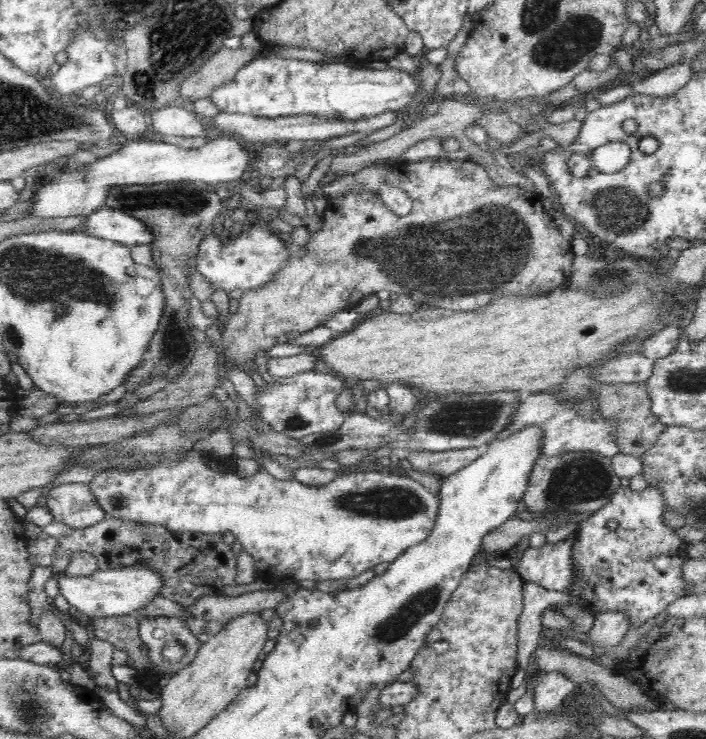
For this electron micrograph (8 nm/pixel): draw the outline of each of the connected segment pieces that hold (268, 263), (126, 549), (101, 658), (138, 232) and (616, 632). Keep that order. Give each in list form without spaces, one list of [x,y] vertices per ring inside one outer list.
[[[251,224],[248,230],[222,244],[214,233],[208,233],[198,244],[196,269],[212,281],[213,287],[220,287],[228,292],[240,288],[243,292],[255,289],[269,281],[273,274],[287,261],[291,244],[284,242],[272,229],[257,229]]]
[[[113,517],[83,529],[75,529],[70,536],[58,539],[50,565],[51,571],[57,572],[57,577],[60,576],[70,562],[72,553],[78,551],[94,554],[100,569],[150,565],[166,579],[162,597],[184,607],[192,607],[209,595],[220,597],[224,594],[224,586],[236,586],[236,554],[224,542],[222,533],[180,532],[164,525]]]
[[[91,637],[91,656],[86,669],[94,682],[96,682],[95,686],[106,688],[106,690],[118,694],[120,684],[118,684],[118,680],[112,675],[111,669],[113,667],[111,660],[115,649],[112,643],[106,640],[100,640],[97,637]]]
[[[108,206],[100,207],[88,216],[86,233],[130,247],[138,244],[150,247],[156,240],[154,232],[142,220]]]
[[[626,609],[595,610],[595,621],[584,640],[586,646],[605,646],[607,648],[617,645],[632,626],[630,624],[630,611]]]

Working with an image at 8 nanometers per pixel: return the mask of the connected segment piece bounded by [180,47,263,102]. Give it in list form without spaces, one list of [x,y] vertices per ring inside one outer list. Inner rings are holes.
[[[224,47],[220,49],[220,52],[212,56],[202,69],[184,80],[182,88],[180,88],[182,97],[188,98],[192,102],[210,97],[210,94],[214,90],[218,90],[220,86],[234,82],[236,74],[244,68],[244,64],[250,64],[250,61],[262,54],[262,49],[256,50],[256,48]]]

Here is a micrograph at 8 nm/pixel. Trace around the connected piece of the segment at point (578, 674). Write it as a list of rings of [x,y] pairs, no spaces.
[[[541,644],[536,648],[533,658],[539,672],[558,670],[566,673],[566,677],[570,677],[579,685],[590,684],[604,692],[604,696],[611,701],[612,705],[619,708],[621,712],[634,712],[634,710],[637,710],[637,712],[640,712],[640,710],[643,710],[643,712],[658,712],[658,710],[663,709],[662,704],[651,699],[640,685],[629,682],[625,676],[612,674],[612,670],[600,662],[586,659],[581,655],[568,651],[564,647]]]

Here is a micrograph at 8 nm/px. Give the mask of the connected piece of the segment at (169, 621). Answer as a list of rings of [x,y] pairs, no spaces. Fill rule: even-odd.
[[[150,615],[138,619],[140,638],[150,648],[150,659],[158,669],[176,672],[194,660],[201,645],[196,635],[185,628],[182,619]],[[168,642],[178,642],[184,648],[184,656],[178,662],[164,661],[164,648]]]

